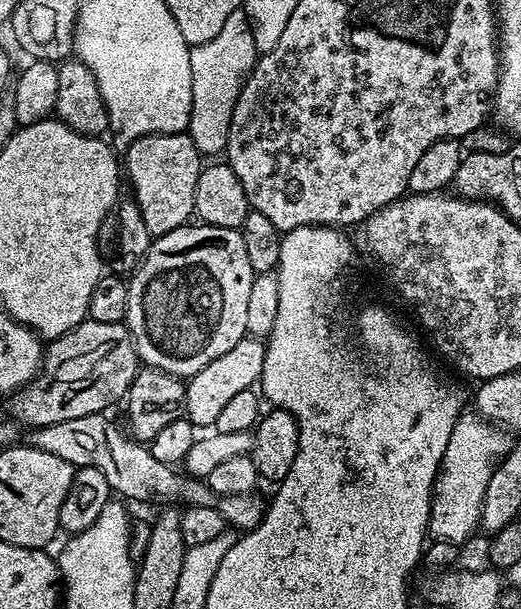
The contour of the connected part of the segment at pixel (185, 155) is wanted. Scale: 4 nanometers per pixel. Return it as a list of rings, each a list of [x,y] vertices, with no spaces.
[[[155,133],[139,137],[124,151],[123,171],[127,179],[129,175],[132,198],[139,205],[143,225],[147,225],[151,235],[166,235],[171,229],[186,226],[195,215],[195,185],[199,185],[203,166],[203,157],[195,149],[195,141],[191,141],[188,133]]]

